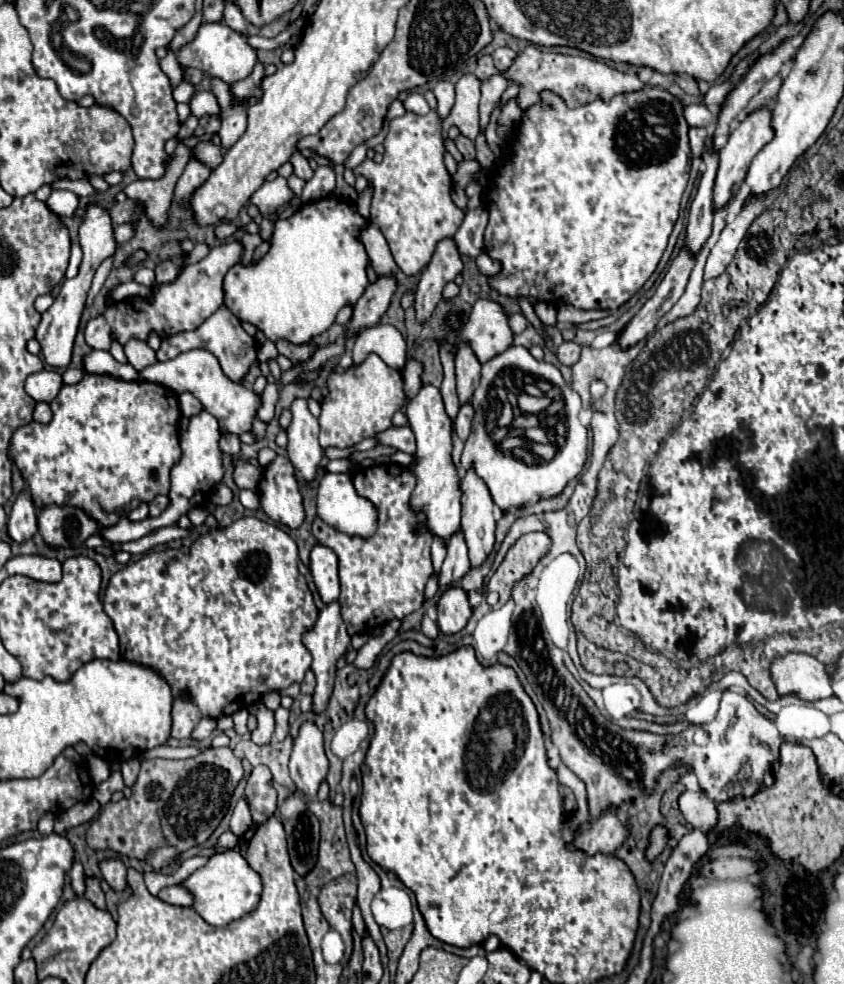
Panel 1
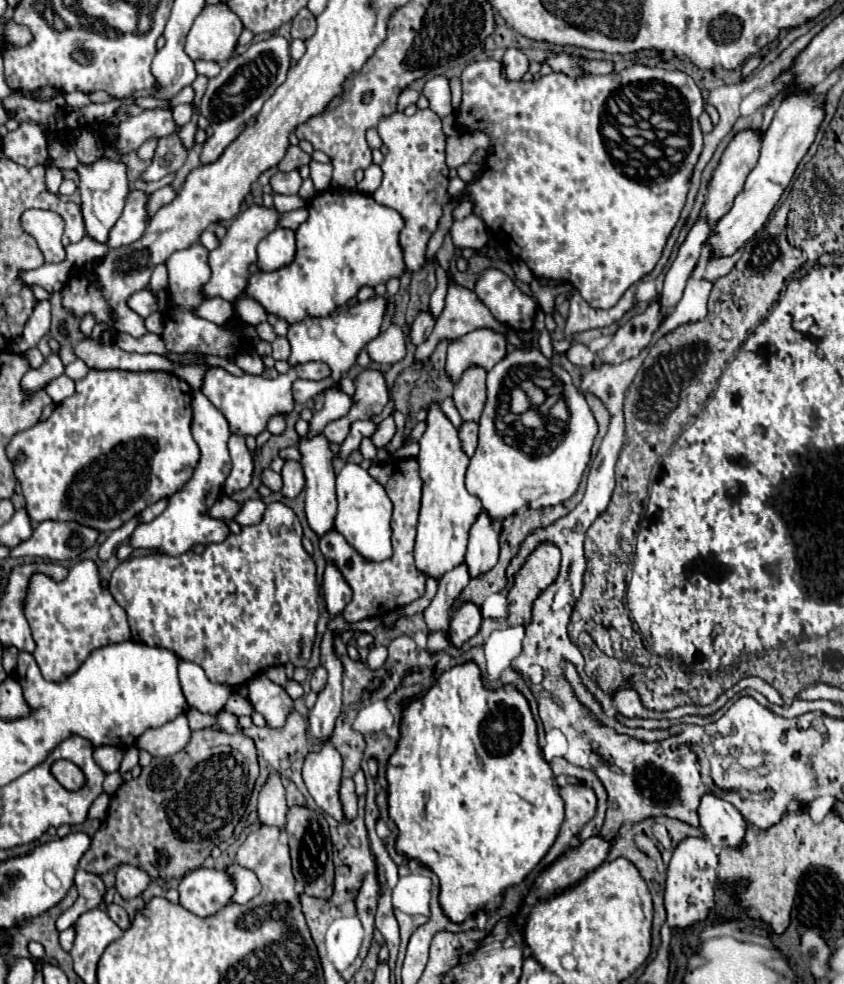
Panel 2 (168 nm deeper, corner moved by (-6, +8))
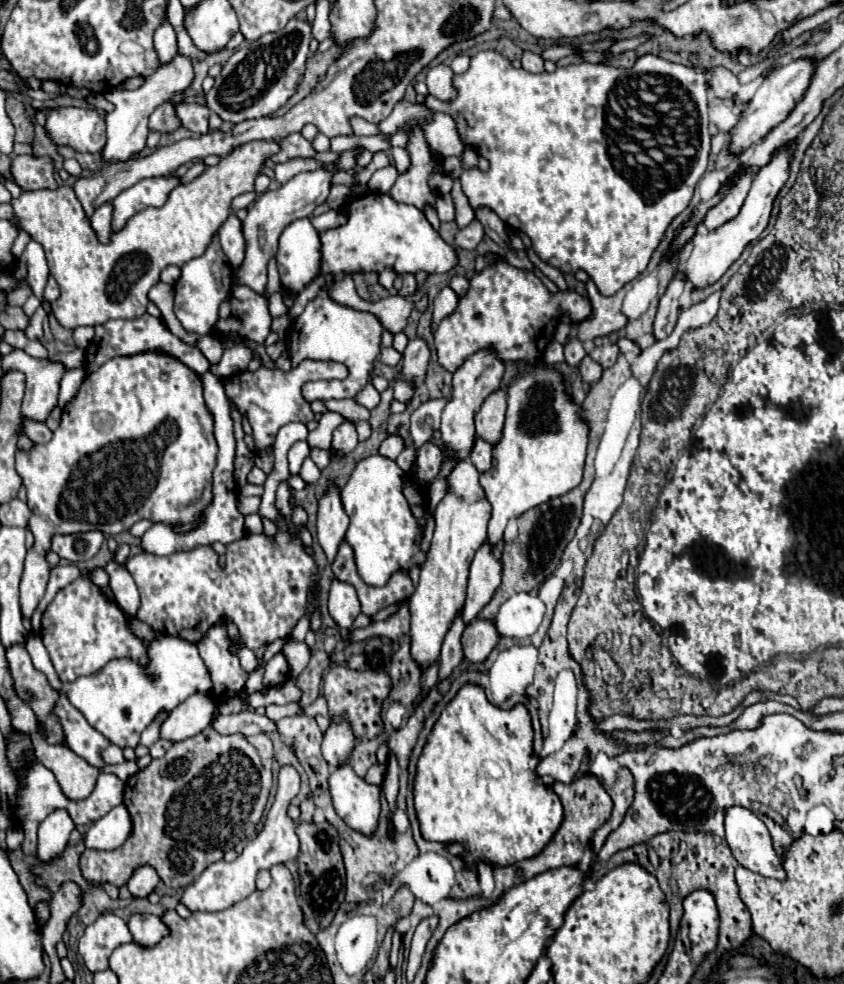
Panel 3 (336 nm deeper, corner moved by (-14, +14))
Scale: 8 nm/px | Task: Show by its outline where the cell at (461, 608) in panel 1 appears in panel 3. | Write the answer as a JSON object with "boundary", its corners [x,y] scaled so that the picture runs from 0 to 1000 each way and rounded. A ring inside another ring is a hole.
{"boundary":[[[571,628],[559,630],[559,634],[555,634],[547,644],[550,667],[557,673],[576,671],[581,661],[590,654],[590,646],[592,644],[588,642],[588,638],[581,630],[571,630]]]}

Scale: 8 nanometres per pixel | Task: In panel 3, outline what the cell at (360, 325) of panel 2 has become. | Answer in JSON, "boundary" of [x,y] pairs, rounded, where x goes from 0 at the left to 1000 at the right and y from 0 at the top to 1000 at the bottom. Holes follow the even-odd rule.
{"boundary":[[[377,299],[367,305],[360,317],[348,325],[341,339],[341,358],[346,372],[367,364],[367,366],[400,366],[412,372],[415,380],[408,386],[396,388],[374,388],[372,394],[358,394],[363,409],[391,407],[391,404],[419,404],[438,386],[443,366],[450,360],[450,341],[453,327],[438,317],[427,317],[412,311],[396,307],[389,299]]]}

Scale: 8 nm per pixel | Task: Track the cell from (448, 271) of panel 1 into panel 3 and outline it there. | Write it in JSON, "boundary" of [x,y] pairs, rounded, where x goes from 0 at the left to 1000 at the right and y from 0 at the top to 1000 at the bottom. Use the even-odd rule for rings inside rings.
{"boundary":[[[498,341],[483,346],[483,352],[479,356],[479,372],[476,372],[474,384],[491,386],[493,392],[498,392],[502,386],[502,380],[505,380],[507,366],[509,366],[507,348]]]}

